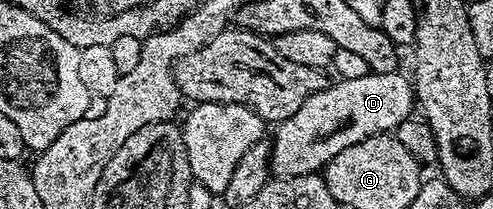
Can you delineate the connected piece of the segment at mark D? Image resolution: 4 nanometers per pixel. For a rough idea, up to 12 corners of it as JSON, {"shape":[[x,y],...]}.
{"shape":[[401,72],[333,81],[270,138],[271,169],[323,171],[414,112]]}

